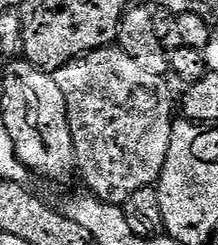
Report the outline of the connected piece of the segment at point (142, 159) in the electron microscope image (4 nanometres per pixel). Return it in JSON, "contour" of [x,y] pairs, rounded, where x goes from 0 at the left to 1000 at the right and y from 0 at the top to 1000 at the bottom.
{"contour":[[[509,184],[349,233],[243,302],[307,429],[307,498],[339,576],[353,710],[372,718],[417,800],[495,837],[564,841],[651,767],[711,759],[734,735],[761,624],[780,592],[780,535],[798,490],[798,396],[757,310],[693,302],[578,224],[546,188]]]}

